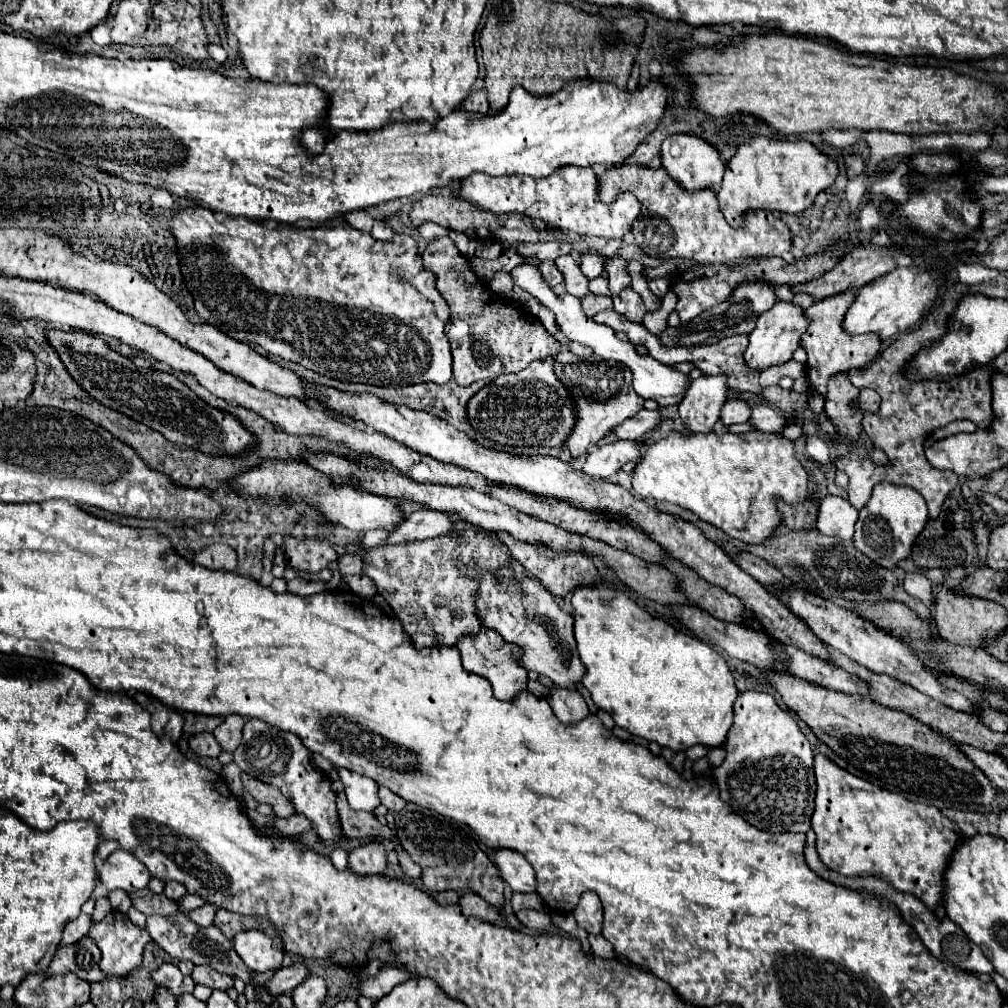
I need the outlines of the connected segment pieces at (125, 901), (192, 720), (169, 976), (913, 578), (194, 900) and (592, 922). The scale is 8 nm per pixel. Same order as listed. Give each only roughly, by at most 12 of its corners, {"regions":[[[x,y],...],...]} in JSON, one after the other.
{"regions":[[[110,891],[108,899],[116,913],[128,913],[130,895]],[[184,715],[184,733],[212,733],[222,717]],[[172,963],[154,971],[154,981],[174,995],[192,993],[192,977]],[[920,571],[906,573],[904,589],[932,605],[932,583]],[[184,895],[178,901],[184,913],[204,905],[202,897]],[[586,891],[572,915],[586,933],[602,931],[602,903]]]}

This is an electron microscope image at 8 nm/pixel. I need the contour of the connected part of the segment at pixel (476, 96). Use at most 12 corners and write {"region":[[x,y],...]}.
{"region":[[484,91],[470,93],[462,103],[468,113],[486,115],[488,99]]}

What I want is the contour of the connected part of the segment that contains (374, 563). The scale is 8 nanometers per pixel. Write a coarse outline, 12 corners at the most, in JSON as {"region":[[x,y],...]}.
{"region":[[480,529],[358,547],[418,647],[480,631],[478,581],[510,561]]}

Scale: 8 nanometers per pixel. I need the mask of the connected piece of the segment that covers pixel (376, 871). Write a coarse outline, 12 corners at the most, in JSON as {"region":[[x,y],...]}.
{"region":[[380,843],[360,845],[348,855],[356,875],[384,875],[386,851]]}

